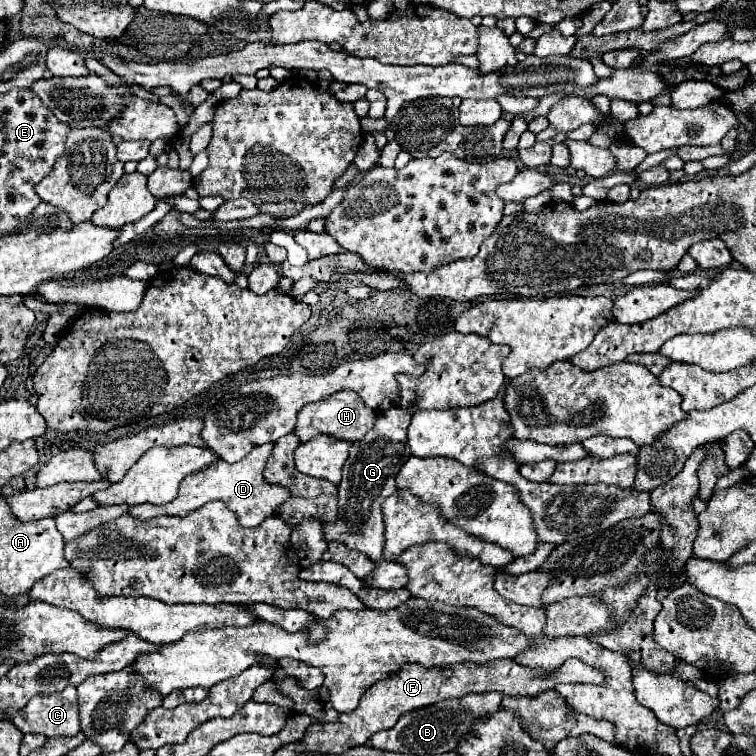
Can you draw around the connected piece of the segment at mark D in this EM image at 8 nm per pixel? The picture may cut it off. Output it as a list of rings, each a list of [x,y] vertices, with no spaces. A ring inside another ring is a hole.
[[[262,444],[258,448],[254,448],[248,456],[244,456],[240,462],[234,464],[226,464],[222,460],[222,464],[214,464],[214,468],[210,468],[210,472],[200,472],[198,476],[190,476],[190,480],[182,480],[182,488],[178,490],[178,496],[162,506],[152,506],[152,504],[140,504],[140,506],[132,506],[128,508],[130,516],[136,516],[138,520],[150,520],[150,518],[158,518],[158,516],[186,516],[188,512],[204,506],[206,502],[212,500],[220,500],[224,502],[232,512],[236,512],[240,524],[244,528],[254,528],[258,524],[262,524],[268,516],[274,516],[280,508],[282,502],[286,502],[288,490],[284,490],[282,486],[270,486],[264,482],[262,472],[264,472],[264,464],[268,460],[272,452],[272,444]]]

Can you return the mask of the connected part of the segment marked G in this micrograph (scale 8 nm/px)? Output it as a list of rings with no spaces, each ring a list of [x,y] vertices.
[[[402,408],[386,410],[378,414],[374,428],[360,440],[350,446],[350,456],[344,464],[342,482],[338,486],[338,518],[332,524],[324,526],[326,540],[336,540],[350,546],[356,552],[362,552],[372,562],[382,558],[384,548],[384,520],[382,520],[382,502],[396,492],[396,474],[398,468],[408,460],[406,428],[410,424],[410,414]]]

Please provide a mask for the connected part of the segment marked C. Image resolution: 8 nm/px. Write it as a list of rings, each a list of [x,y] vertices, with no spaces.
[[[64,688],[54,694],[34,696],[22,712],[12,718],[12,724],[22,732],[44,736],[76,736],[80,732],[76,688]]]

